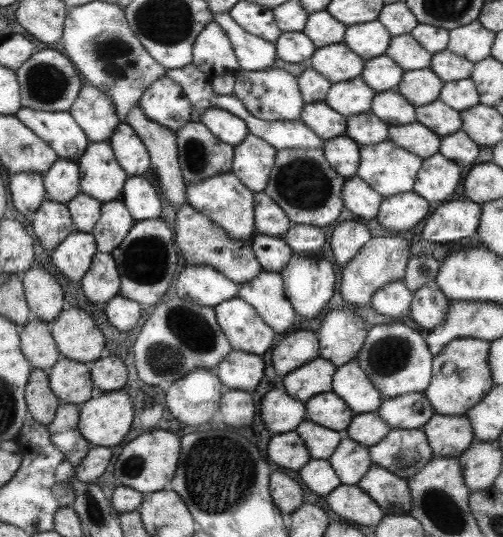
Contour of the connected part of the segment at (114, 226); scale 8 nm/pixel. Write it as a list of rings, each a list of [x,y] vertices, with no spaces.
[[[120,199],[100,205],[100,216],[91,235],[98,252],[111,253],[130,231],[133,219]]]

